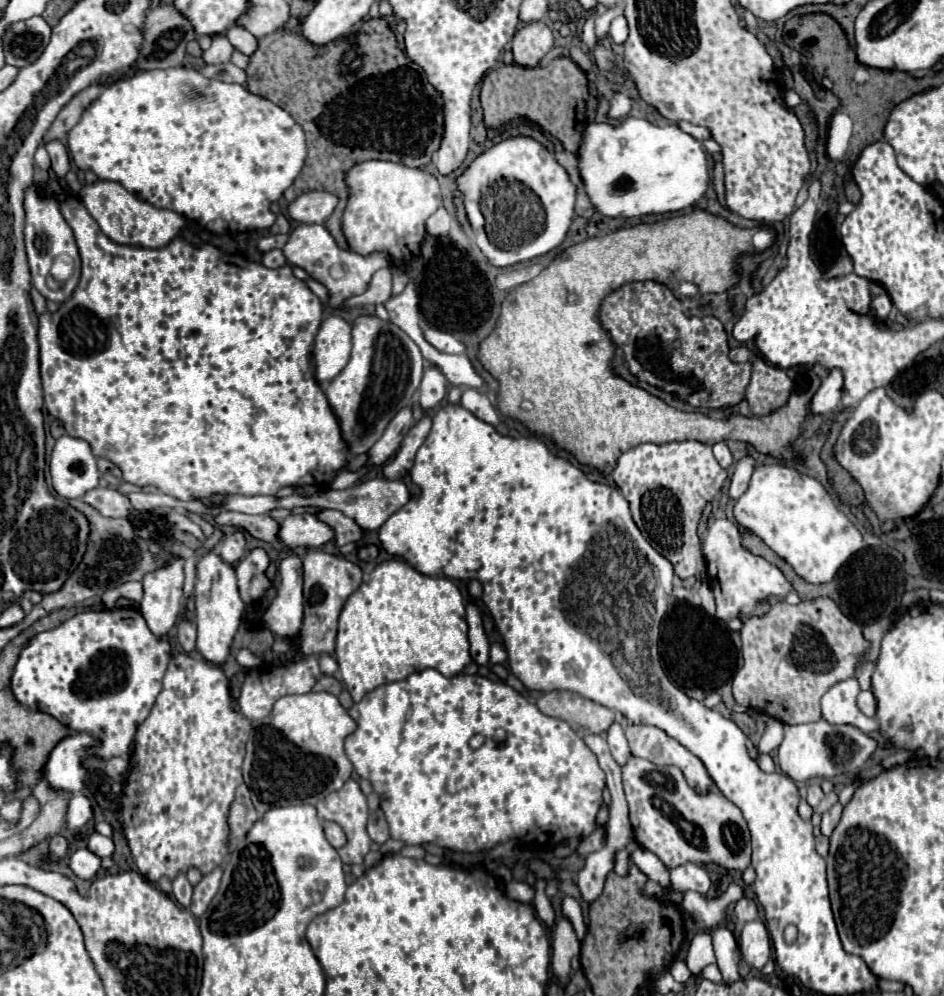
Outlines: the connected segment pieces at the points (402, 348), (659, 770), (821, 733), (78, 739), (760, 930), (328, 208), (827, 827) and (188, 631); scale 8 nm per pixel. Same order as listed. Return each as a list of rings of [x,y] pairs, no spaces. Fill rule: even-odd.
[[[359,317],[353,325],[353,351],[347,367],[323,387],[339,419],[341,437],[349,455],[363,455],[383,435],[395,413],[411,405],[423,377],[419,347],[397,325],[379,317]]]
[[[631,757],[623,767],[623,789],[629,805],[629,821],[635,841],[655,853],[667,869],[695,863],[715,863],[723,869],[743,871],[751,863],[751,839],[739,809],[719,791],[695,793],[683,773],[673,765],[655,765]]]
[[[825,719],[805,725],[785,725],[785,739],[779,745],[779,767],[793,781],[807,781],[813,777],[833,779],[837,775],[855,775],[865,767],[877,743],[853,725],[831,725]]]
[[[85,733],[63,737],[53,747],[43,767],[47,785],[55,791],[81,791],[85,781],[83,757],[91,745],[95,745],[95,739]]]
[[[761,919],[743,925],[739,935],[739,947],[745,963],[749,963],[755,969],[763,969],[763,965],[771,957],[771,941]]]
[[[309,191],[289,203],[287,213],[297,223],[325,223],[337,205],[337,197],[327,191]]]
[[[835,803],[829,811],[823,813],[823,821],[821,821],[821,833],[823,835],[829,837],[833,833],[833,829],[837,827],[837,823],[841,819],[841,811],[843,811],[843,805],[841,803]]]
[[[181,619],[177,623],[177,639],[187,653],[195,649],[195,625],[191,619]]]

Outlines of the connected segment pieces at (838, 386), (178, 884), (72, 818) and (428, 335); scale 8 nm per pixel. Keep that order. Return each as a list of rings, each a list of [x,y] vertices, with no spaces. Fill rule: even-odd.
[[[829,369],[829,375],[823,379],[819,391],[811,401],[811,413],[825,415],[835,411],[841,403],[841,397],[843,397],[843,373],[841,369]]]
[[[183,873],[173,879],[173,895],[175,895],[177,903],[181,903],[183,907],[189,907],[191,893],[193,893],[193,887],[191,887],[191,883],[187,881],[187,877]]]
[[[73,795],[67,803],[65,815],[65,829],[83,829],[91,819],[91,801],[85,795]]]
[[[425,329],[423,335],[441,353],[465,353],[465,345],[459,339],[455,339],[451,333],[439,329]]]

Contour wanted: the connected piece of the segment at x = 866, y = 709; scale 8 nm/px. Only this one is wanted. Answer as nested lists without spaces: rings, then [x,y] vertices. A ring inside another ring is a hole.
[[[861,691],[857,695],[857,707],[863,715],[873,717],[875,715],[875,697],[873,697],[873,693],[871,691]]]

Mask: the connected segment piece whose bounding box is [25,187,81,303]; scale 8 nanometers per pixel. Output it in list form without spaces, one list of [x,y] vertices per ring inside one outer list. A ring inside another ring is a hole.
[[[31,187],[25,195],[25,213],[27,213],[27,219],[25,219],[25,247],[27,247],[27,259],[29,259],[29,267],[31,267],[31,277],[33,277],[33,287],[45,297],[45,299],[51,299],[51,301],[57,301],[57,303],[63,303],[67,301],[67,297],[71,297],[77,281],[79,281],[79,271],[81,271],[81,259],[79,259],[79,251],[77,251],[77,245],[75,245],[75,239],[73,239],[73,233],[71,233],[71,227],[67,225],[67,221],[63,221],[63,215],[59,213],[59,201],[57,199],[49,199],[49,197],[41,197],[37,195],[35,187]],[[61,253],[67,253],[69,257],[73,257],[73,275],[67,283],[63,283],[61,287],[57,289],[51,289],[47,285],[47,277],[49,277],[49,269],[51,269],[51,263],[57,255]]]

